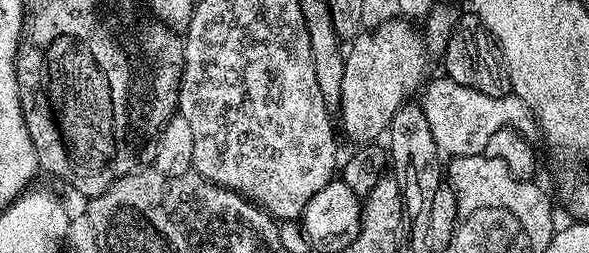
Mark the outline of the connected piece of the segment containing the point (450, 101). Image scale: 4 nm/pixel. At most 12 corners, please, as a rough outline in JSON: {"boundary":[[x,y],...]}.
{"boundary":[[445,75],[421,90],[432,139],[451,158],[536,122],[519,97],[480,95]]}

